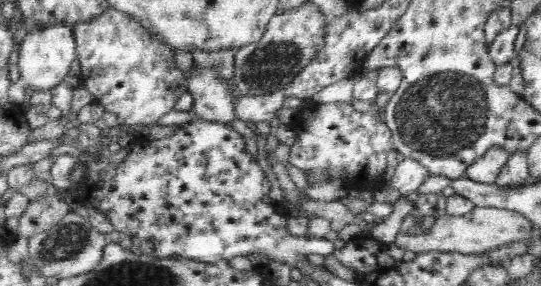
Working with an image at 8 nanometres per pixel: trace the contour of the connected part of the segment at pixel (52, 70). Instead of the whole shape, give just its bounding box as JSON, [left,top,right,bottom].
[17,23,76,91]

